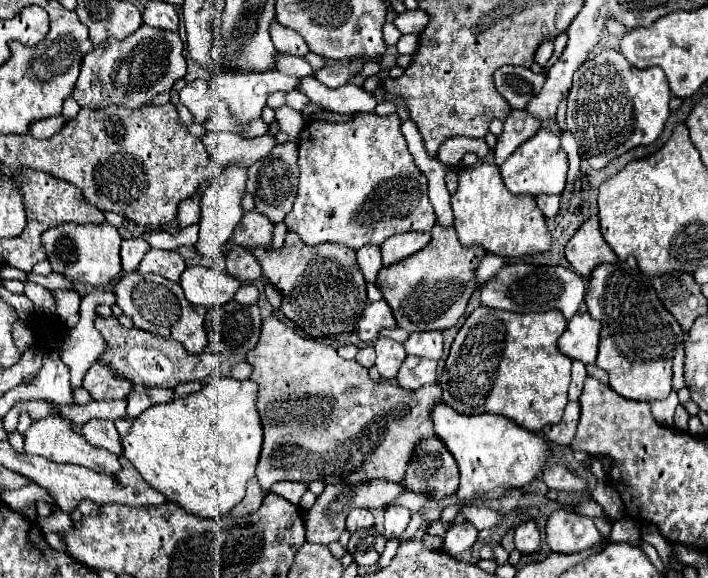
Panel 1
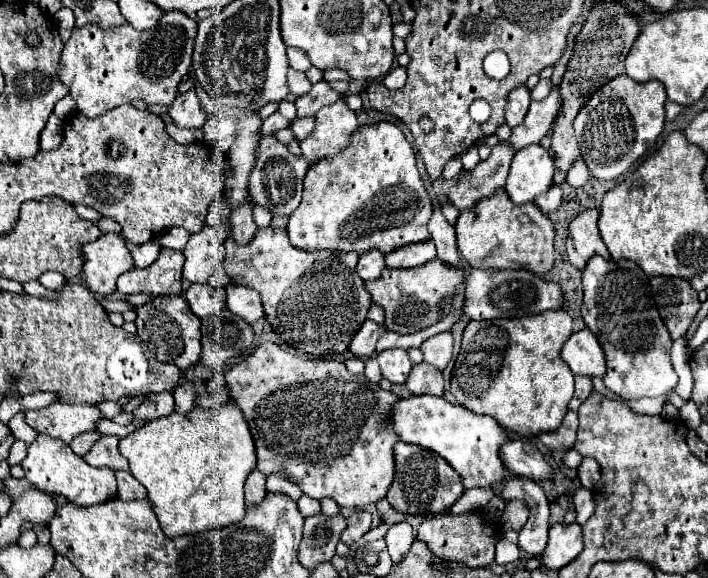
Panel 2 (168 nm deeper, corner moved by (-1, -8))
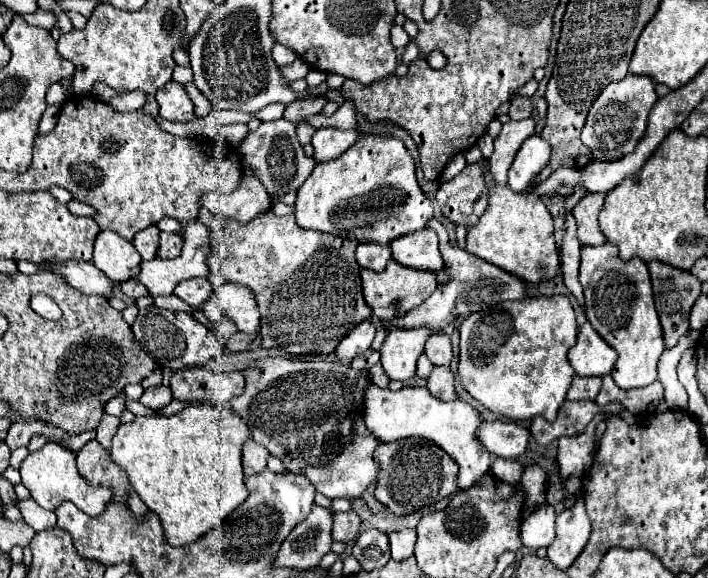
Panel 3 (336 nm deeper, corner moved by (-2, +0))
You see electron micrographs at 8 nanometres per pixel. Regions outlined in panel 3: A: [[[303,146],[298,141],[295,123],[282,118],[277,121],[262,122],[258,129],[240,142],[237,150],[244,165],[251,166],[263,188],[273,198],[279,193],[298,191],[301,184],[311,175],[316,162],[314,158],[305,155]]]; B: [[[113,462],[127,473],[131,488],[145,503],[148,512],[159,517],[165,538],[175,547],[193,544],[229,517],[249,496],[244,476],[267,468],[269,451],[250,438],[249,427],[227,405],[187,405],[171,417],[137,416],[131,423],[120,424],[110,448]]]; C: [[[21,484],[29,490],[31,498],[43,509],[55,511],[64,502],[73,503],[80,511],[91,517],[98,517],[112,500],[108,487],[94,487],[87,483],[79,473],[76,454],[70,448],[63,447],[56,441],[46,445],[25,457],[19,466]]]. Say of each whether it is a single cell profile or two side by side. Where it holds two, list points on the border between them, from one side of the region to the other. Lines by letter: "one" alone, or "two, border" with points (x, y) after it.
A: one
B: two, border (249, 438), (242, 444), (241, 448), (241, 468), (244, 475)
C: one

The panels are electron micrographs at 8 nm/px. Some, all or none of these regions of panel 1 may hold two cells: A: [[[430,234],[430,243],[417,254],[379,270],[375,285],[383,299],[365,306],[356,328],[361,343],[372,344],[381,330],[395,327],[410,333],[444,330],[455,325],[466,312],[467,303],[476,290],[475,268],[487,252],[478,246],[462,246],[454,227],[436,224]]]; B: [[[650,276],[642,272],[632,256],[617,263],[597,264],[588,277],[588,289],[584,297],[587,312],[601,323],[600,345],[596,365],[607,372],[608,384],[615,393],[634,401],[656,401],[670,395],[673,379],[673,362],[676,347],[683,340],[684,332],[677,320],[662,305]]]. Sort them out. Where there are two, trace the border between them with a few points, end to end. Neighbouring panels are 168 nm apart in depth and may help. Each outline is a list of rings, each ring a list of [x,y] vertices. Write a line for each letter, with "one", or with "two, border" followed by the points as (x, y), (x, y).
A: two, border (383, 298), (390, 308), (397, 326)
B: one

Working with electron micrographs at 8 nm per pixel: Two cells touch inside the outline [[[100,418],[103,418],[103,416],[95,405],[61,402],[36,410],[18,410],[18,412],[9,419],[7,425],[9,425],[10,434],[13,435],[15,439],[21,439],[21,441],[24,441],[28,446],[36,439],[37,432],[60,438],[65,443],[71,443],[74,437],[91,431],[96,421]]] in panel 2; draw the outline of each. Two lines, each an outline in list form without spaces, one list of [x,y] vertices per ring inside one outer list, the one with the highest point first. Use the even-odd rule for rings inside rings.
[[[55,403],[55,405],[26,410],[26,423],[36,432],[44,433],[52,437],[62,439],[65,443],[71,443],[74,437],[84,434],[93,429],[96,421],[103,418],[97,406],[90,404]]]
[[[18,410],[9,422],[10,434],[15,437],[15,439],[21,439],[24,441],[28,446],[36,439],[37,432],[35,429],[32,429],[28,423],[26,423],[26,410]]]

